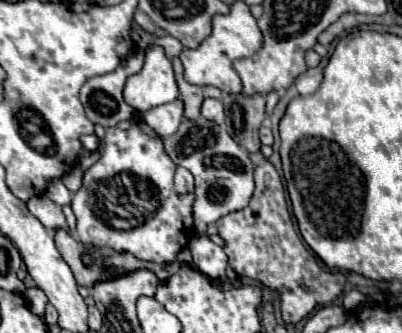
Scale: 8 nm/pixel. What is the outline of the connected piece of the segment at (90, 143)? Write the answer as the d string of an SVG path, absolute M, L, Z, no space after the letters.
M92 133L92 135L82 135L82 137L80 137L80 143L82 143L82 149L84 149L86 155L96 153L98 147L100 147L100 139L98 139L94 133Z

